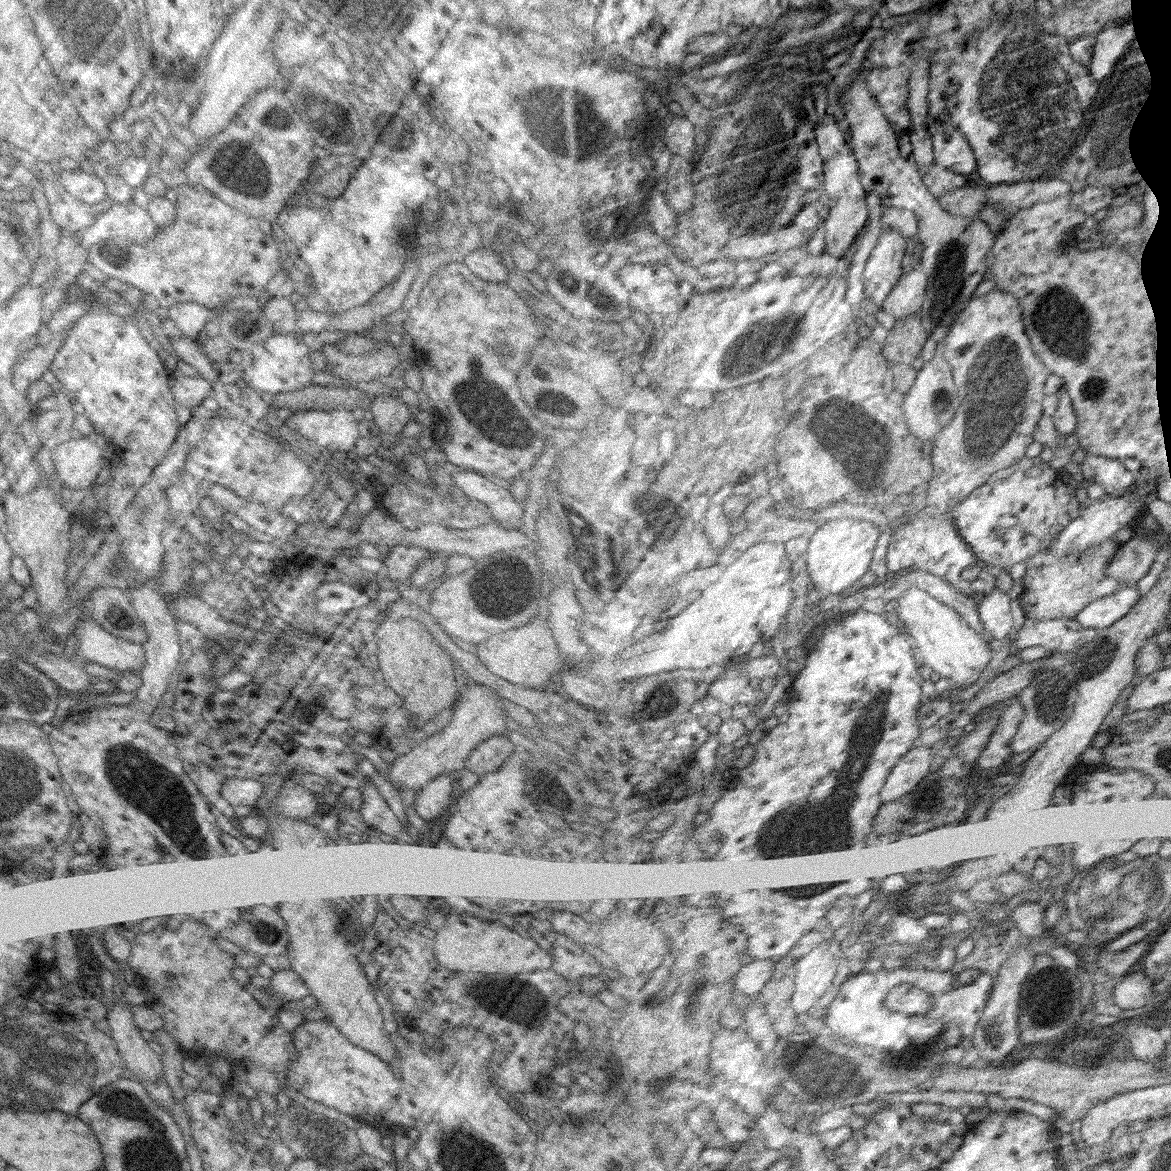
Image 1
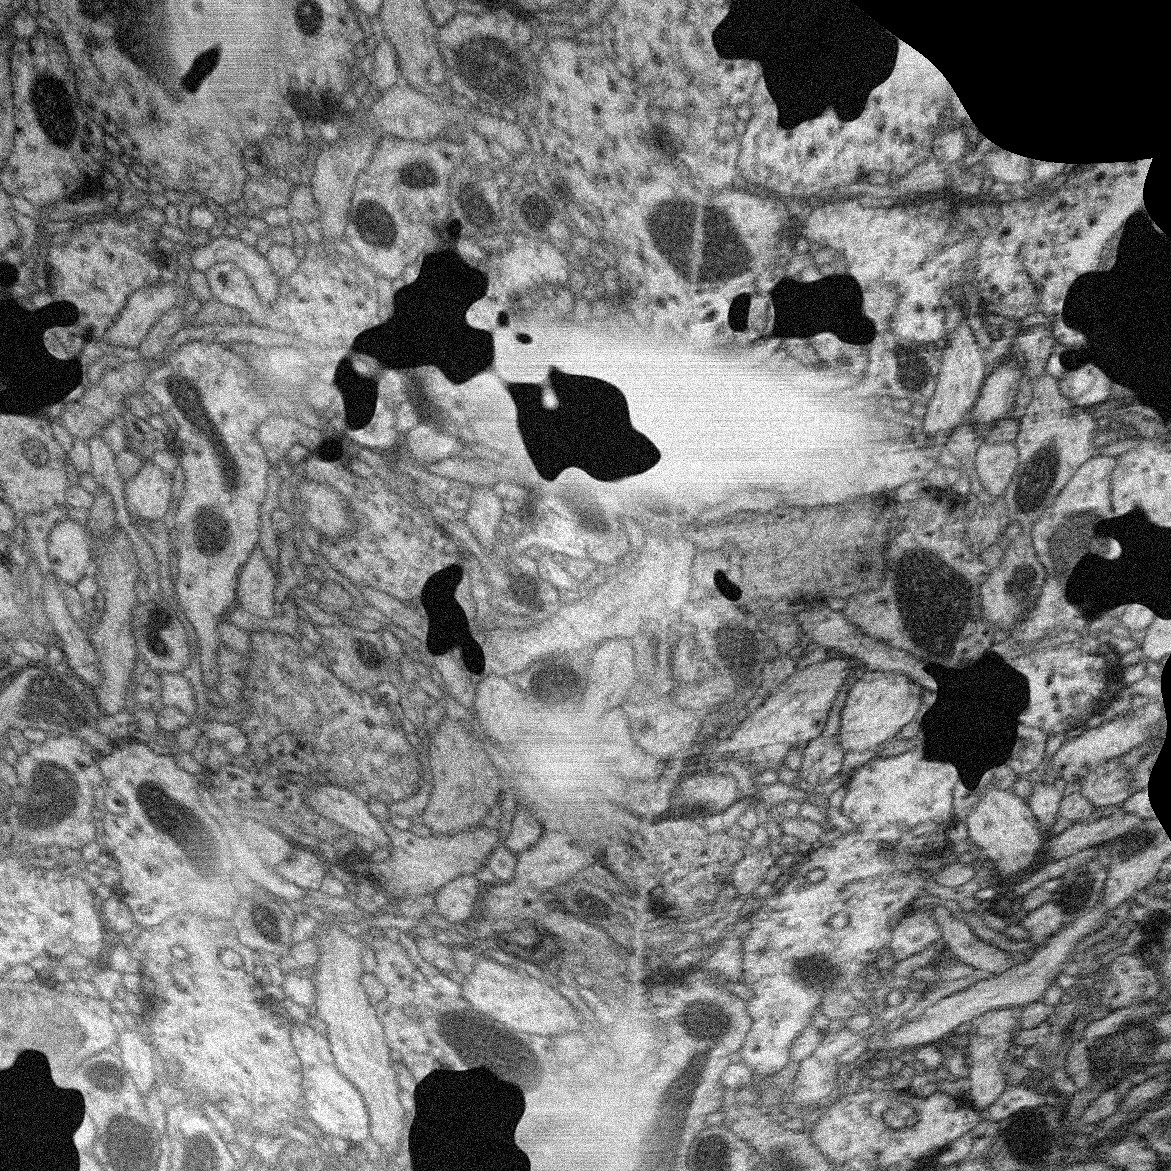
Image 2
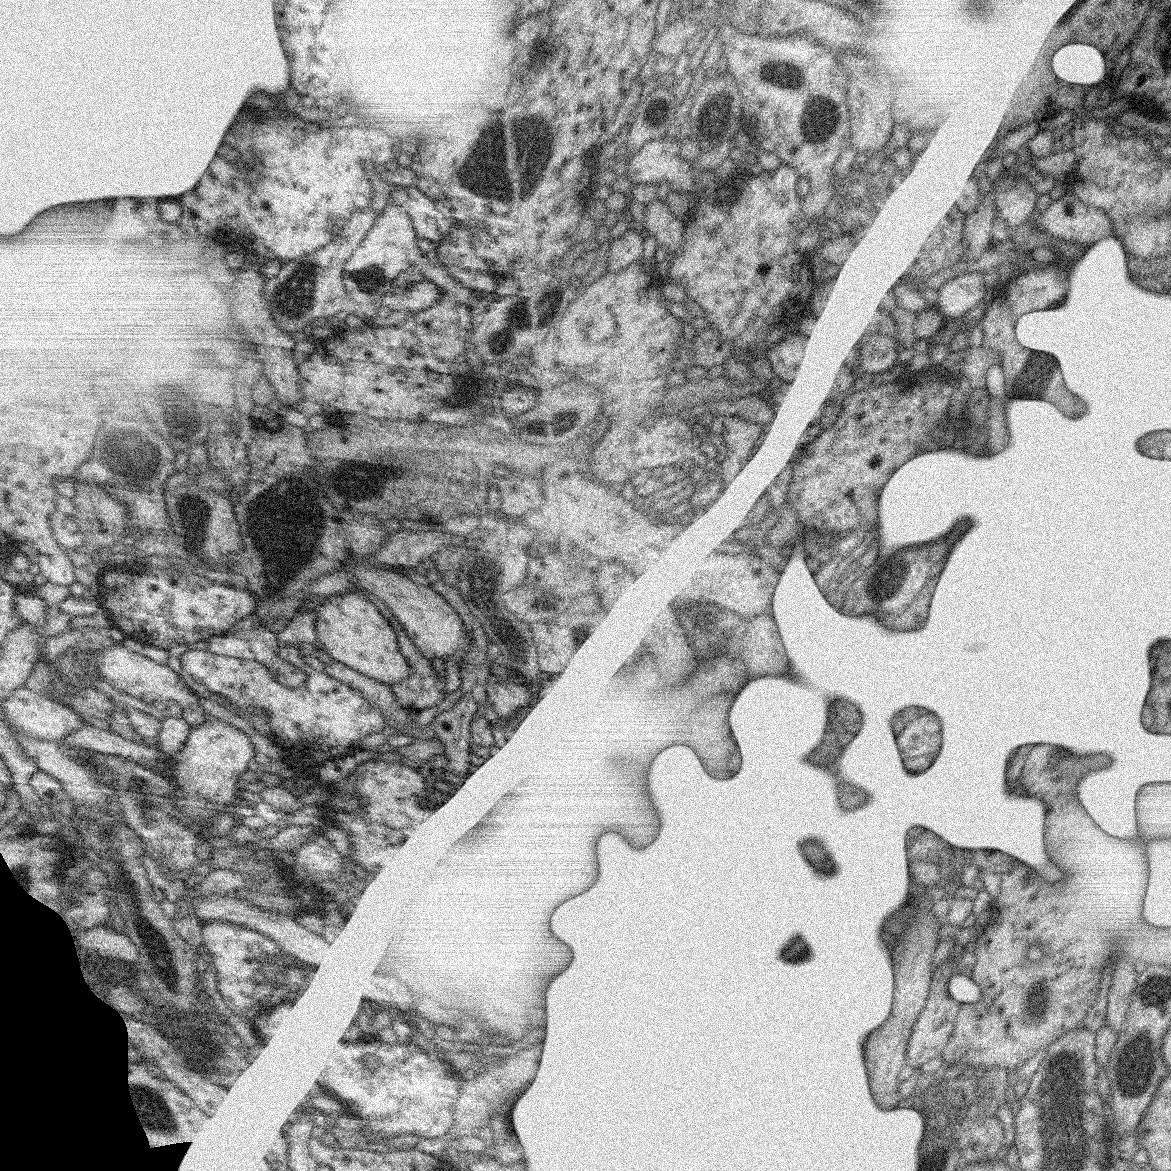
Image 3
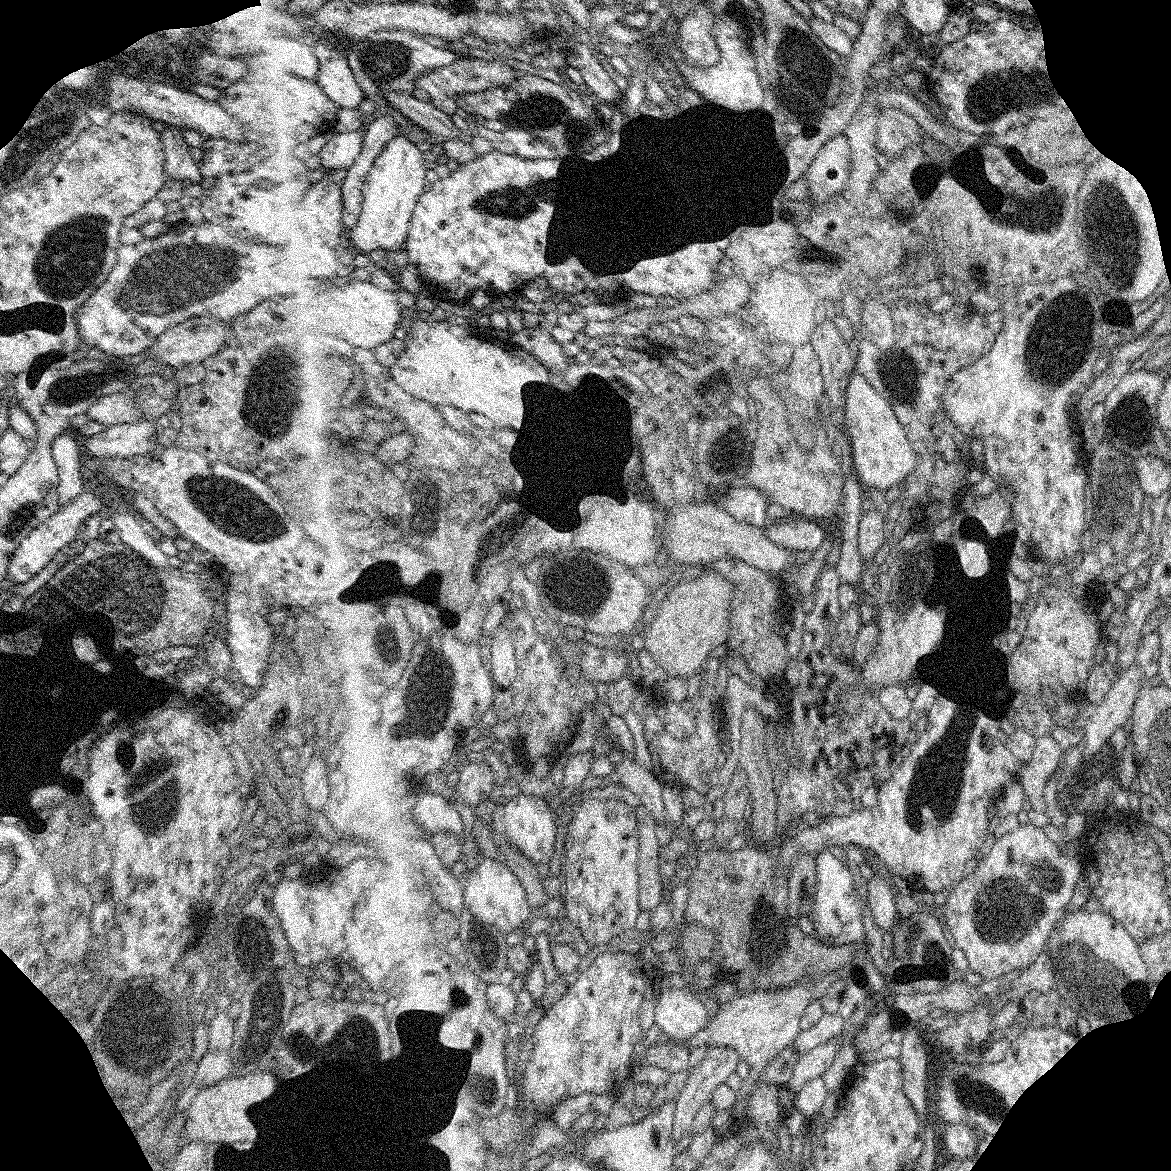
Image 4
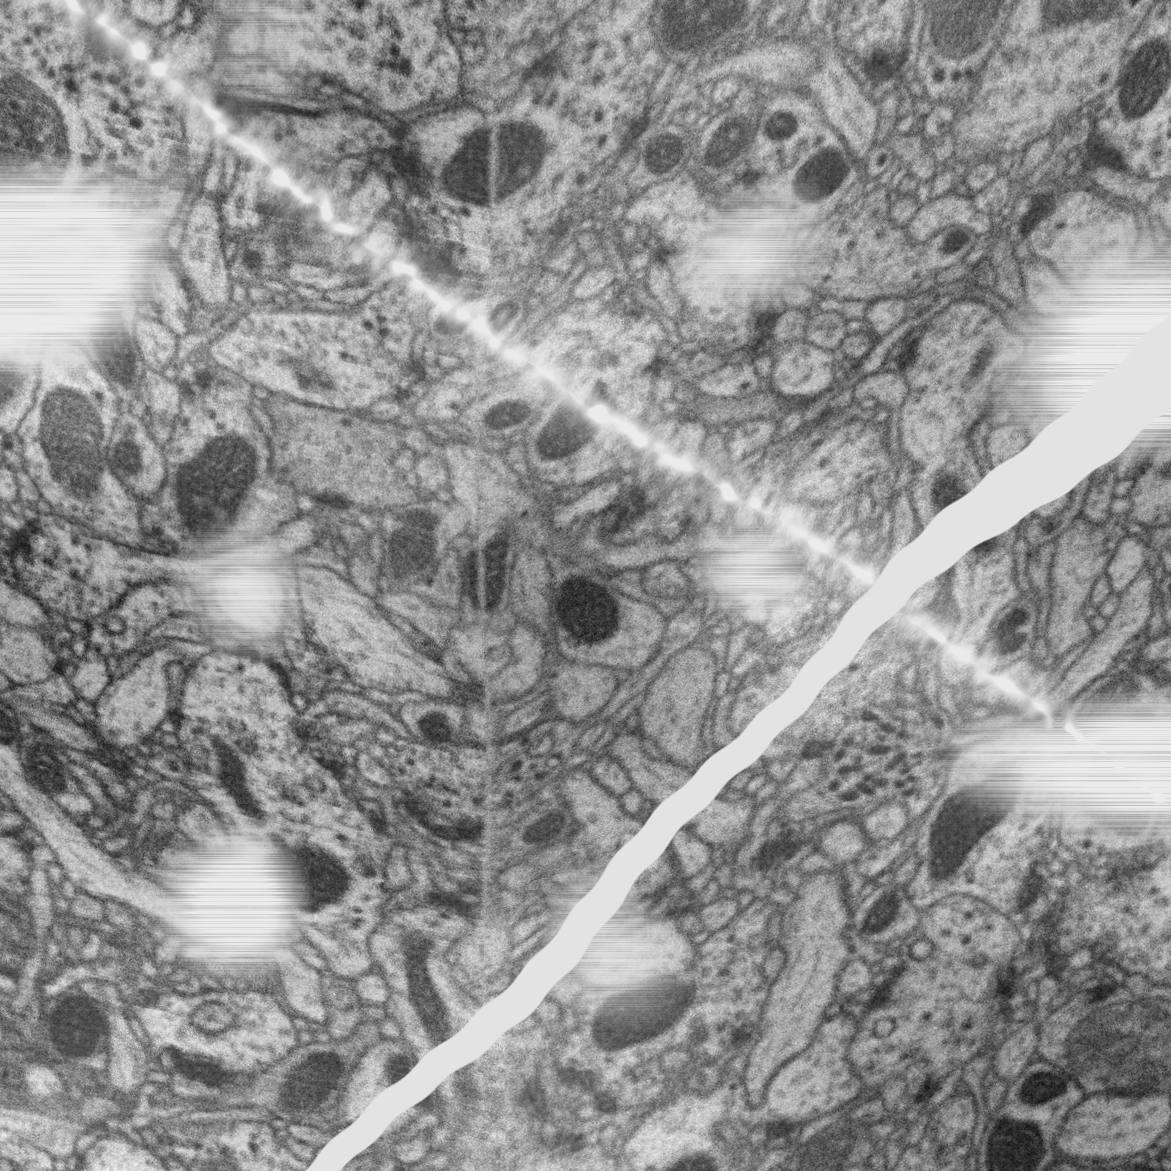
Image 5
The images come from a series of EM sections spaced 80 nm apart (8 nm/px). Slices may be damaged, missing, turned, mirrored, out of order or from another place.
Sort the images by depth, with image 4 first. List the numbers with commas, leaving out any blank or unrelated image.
4, 1, 5, 2, 3

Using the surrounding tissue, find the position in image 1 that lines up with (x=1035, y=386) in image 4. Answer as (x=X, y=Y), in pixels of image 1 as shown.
(x=440, y=1111)

